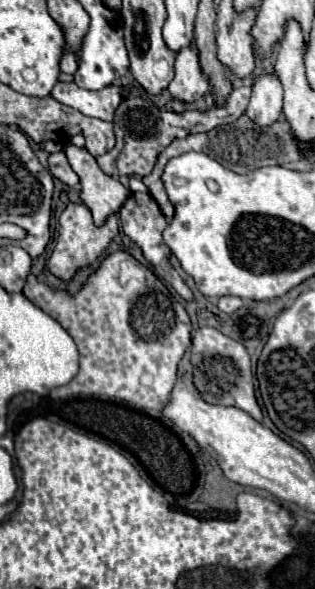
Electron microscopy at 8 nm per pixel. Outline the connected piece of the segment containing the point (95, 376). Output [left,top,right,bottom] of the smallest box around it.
[23,251,191,409]

